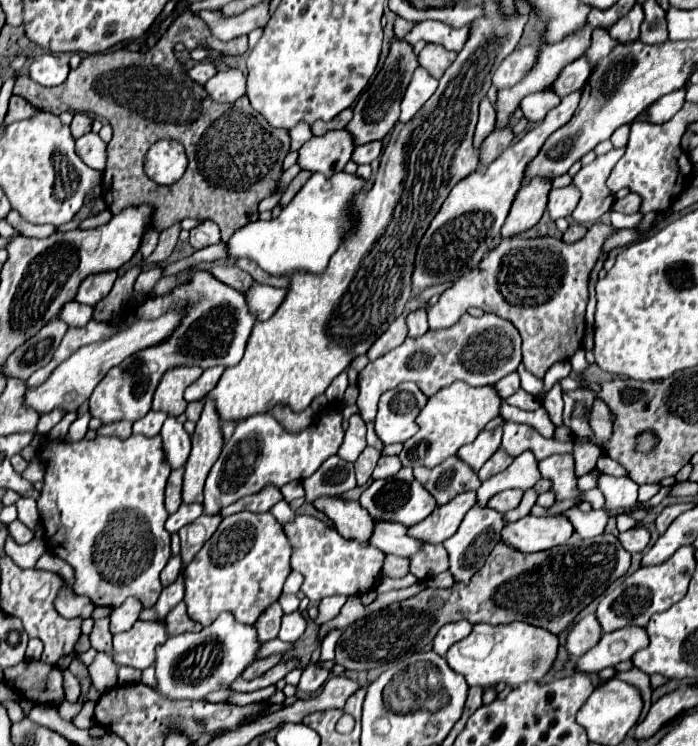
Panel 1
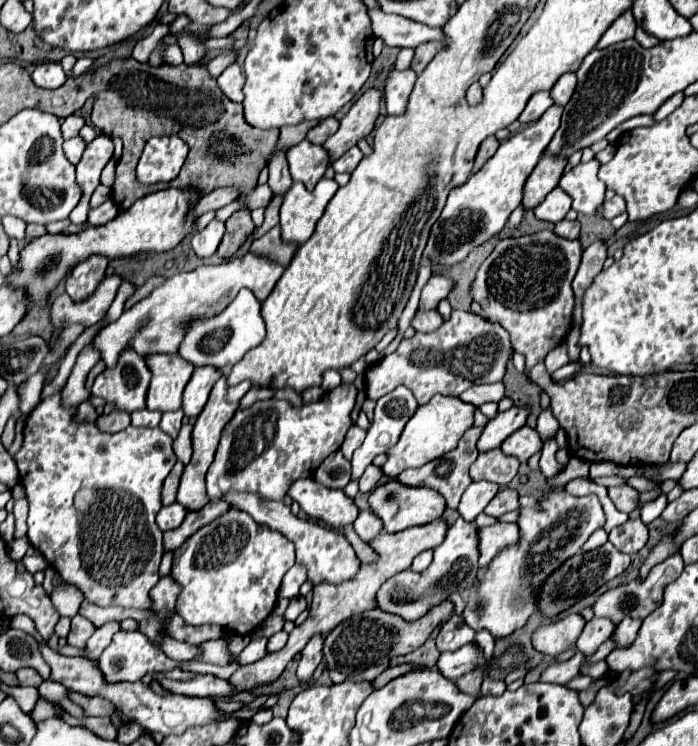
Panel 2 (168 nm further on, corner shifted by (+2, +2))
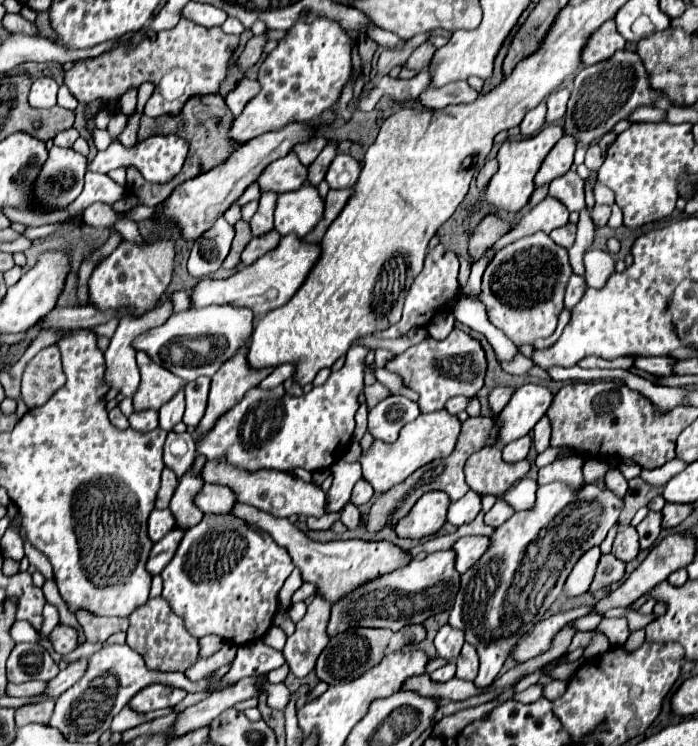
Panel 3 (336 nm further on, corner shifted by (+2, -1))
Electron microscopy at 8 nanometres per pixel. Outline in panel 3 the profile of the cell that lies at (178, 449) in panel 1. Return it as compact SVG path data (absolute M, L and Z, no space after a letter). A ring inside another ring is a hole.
M180 389L158 413L160 413L160 427L164 431L172 431L172 427L180 423L184 415L184 391Z

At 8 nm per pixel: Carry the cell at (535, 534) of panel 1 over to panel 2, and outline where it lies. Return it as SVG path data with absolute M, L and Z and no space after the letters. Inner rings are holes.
M498 522L486 528L478 530L480 536L480 568L486 568L486 564L490 564L490 560L494 556L498 556L498 552L502 552L502 548L506 548L508 544L518 544L520 540L520 532L518 532L518 524L506 524L506 522Z

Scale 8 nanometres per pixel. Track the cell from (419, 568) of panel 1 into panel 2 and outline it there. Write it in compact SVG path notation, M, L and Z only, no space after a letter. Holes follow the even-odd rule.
M424 550L424 552L420 552L420 554L418 554L418 556L412 560L410 570L412 570L412 572L426 570L426 568L430 566L430 562L432 562L432 550Z

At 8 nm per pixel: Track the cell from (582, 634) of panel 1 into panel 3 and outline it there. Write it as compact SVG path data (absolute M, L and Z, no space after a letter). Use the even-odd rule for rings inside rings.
M575 609L565 613L550 615L548 619L544 619L542 623L538 623L538 625L532 629L530 635L522 637L522 639L516 643L516 647L512 647L510 657L512 657L516 663L524 663L524 661L528 661L528 659L544 653L544 651L550 647L554 635L556 635L564 625L572 621L575 616L578 616L579 613L579 609Z

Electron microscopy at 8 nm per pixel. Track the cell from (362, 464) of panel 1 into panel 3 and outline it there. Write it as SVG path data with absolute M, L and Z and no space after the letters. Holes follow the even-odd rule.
M342 509L338 513L331 513L321 518L309 517L307 519L308 528L311 530L328 530L337 521L340 520Z

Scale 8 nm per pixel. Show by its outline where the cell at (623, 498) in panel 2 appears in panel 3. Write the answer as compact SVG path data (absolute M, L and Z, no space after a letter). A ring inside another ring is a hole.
M610 469L610 471L606 473L604 481L606 481L606 487L612 489L612 491L616 491L620 497L626 495L626 487L628 487L628 485L626 485L624 475L622 475L618 469Z

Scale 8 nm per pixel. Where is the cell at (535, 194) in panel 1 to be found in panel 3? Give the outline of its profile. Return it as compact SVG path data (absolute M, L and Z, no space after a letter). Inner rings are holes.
M564 135L554 145L554 151L550 151L550 155L544 159L544 163L542 163L542 167L536 175L536 187L544 185L544 183L550 183L556 177L568 173L570 167L572 167L574 151L576 151L576 139L570 139L568 135Z

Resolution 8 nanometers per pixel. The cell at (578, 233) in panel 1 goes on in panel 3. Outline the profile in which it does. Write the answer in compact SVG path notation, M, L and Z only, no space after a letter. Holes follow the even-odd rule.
M568 223L560 229L554 229L550 233L550 239L556 243L556 245L562 245L564 249L570 249L572 243L574 243L574 237L576 237L576 225L574 223Z

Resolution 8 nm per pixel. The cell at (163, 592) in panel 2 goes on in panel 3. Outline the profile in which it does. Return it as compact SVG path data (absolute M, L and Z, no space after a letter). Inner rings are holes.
M156 597L156 599L148 599L142 607L138 607L138 611L134 611L130 617L130 627L128 627L128 639L126 643L138 651L138 655L142 655L144 663L148 669L152 671L160 671L160 673L172 673L172 671L186 671L188 667L192 667L198 661L198 641L186 631L182 619L178 615L170 613L170 607L166 603L166 599Z

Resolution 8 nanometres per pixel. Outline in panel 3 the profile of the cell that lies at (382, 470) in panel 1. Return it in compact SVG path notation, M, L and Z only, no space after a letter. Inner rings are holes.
M360 479L356 485L354 485L354 491L352 491L352 503L354 505L364 505L364 503L368 503L370 499L372 499L372 495L374 495L374 489L370 487L370 483L366 483L364 479Z

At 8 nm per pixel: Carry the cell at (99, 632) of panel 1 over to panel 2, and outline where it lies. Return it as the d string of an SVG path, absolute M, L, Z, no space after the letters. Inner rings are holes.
M74 616L72 618L72 630L68 634L68 644L84 648L86 640L94 634L94 630L96 628L94 628L94 624L90 620L86 620L84 616Z

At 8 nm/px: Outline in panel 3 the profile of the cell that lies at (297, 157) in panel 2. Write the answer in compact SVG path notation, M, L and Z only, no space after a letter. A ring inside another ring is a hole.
M294 153L272 161L262 175L258 177L258 185L260 185L260 193L286 193L286 191L294 191L300 189L300 185L306 181L306 173L308 169L298 161L298 157Z

